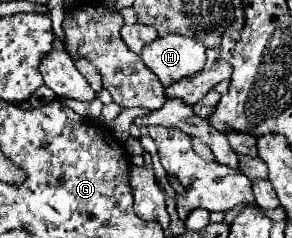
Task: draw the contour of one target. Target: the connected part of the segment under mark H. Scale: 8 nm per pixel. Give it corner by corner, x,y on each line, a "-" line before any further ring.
166,35
144,47
142,61
158,81
168,87
174,81
196,75
204,69
206,47
194,37

